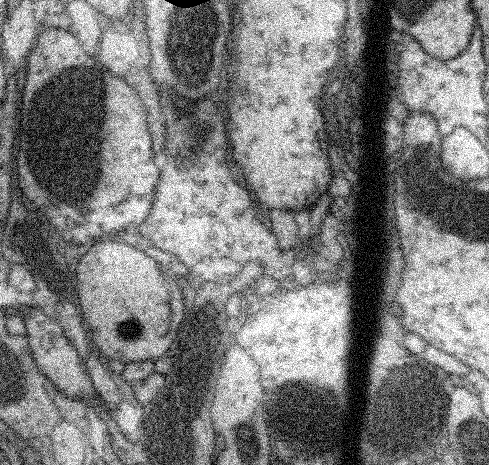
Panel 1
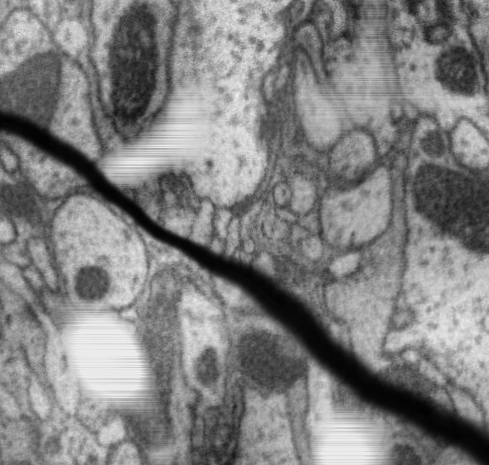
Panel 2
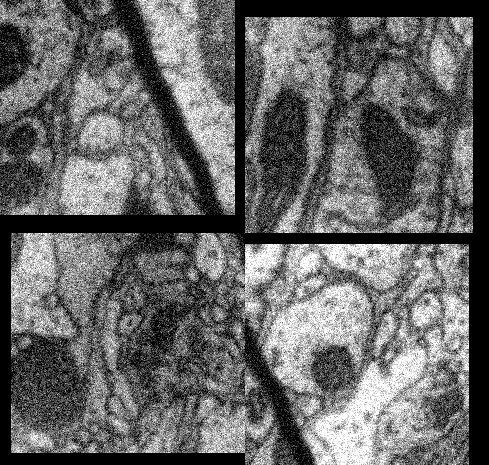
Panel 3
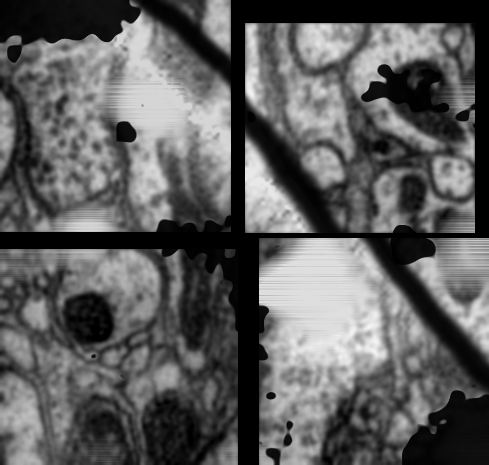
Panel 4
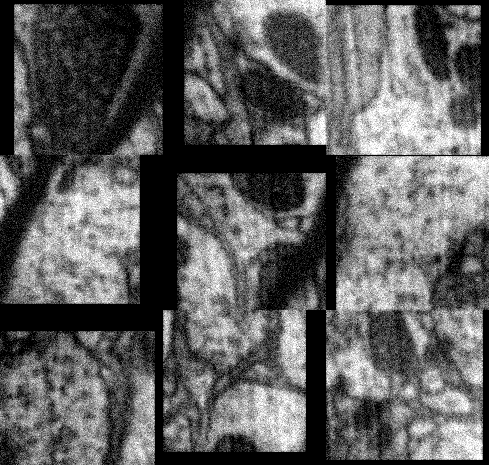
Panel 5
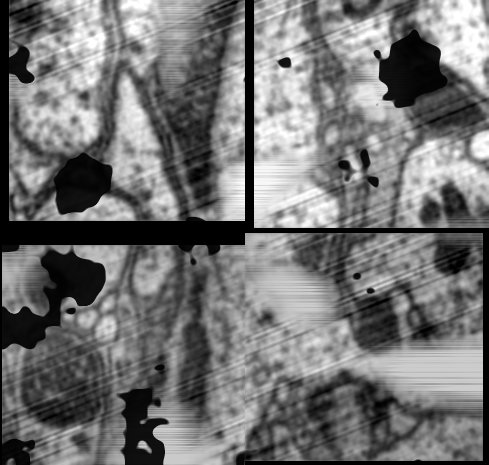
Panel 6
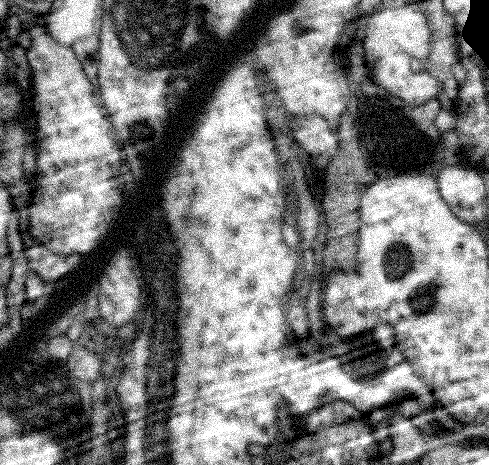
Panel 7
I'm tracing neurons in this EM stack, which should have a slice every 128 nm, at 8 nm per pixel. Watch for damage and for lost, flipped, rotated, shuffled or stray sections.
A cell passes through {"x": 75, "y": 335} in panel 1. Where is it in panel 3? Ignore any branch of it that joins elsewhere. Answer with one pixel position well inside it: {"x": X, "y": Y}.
{"x": 388, "y": 323}

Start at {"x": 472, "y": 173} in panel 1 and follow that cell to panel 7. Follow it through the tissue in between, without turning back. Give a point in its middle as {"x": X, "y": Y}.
{"x": 462, "y": 186}

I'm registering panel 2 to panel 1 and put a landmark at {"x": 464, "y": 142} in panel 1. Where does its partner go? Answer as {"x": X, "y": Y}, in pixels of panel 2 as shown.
{"x": 465, "y": 128}

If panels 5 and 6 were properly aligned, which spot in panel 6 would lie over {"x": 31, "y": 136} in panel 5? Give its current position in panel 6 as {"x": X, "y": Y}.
{"x": 149, "y": 79}

